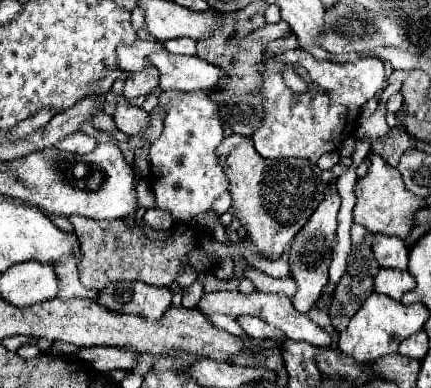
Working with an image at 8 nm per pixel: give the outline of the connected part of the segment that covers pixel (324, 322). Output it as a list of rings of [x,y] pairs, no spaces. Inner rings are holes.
[[[314,306],[307,312],[307,315],[313,322],[318,324],[320,327],[325,328],[330,335],[333,335],[333,349],[337,349],[337,347],[335,347],[335,343],[337,343],[337,337],[339,337],[339,335],[337,335],[337,331],[333,331],[333,326],[329,318],[328,307],[325,306],[322,309],[317,309]]]

